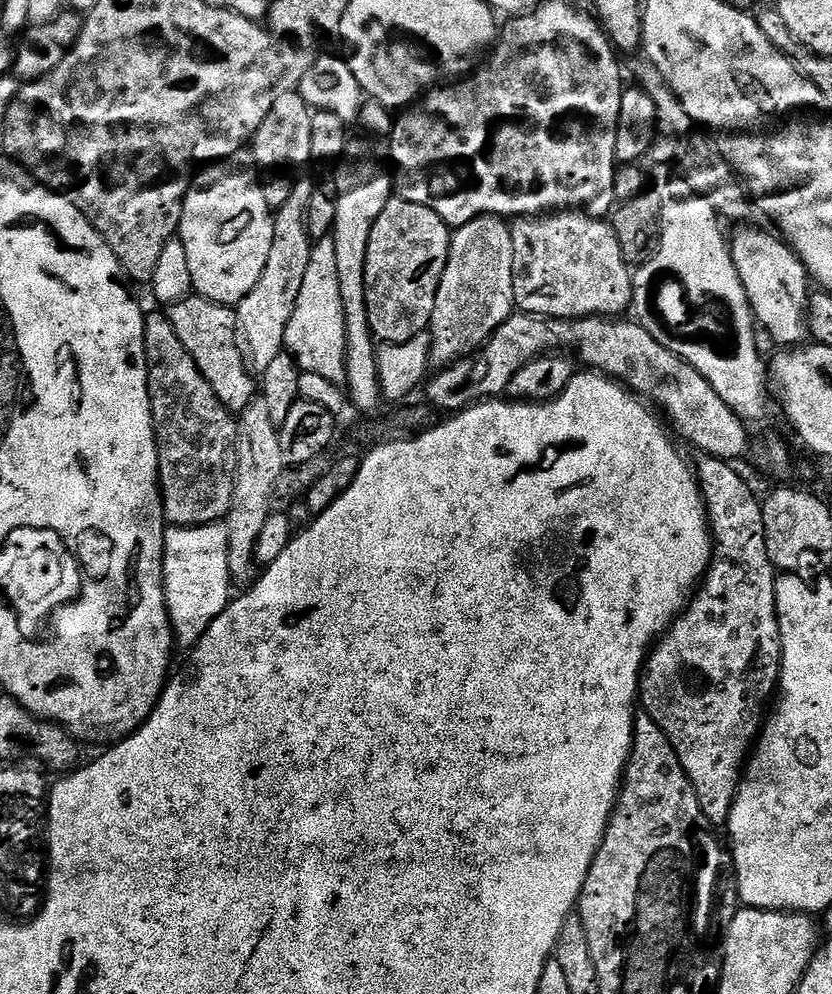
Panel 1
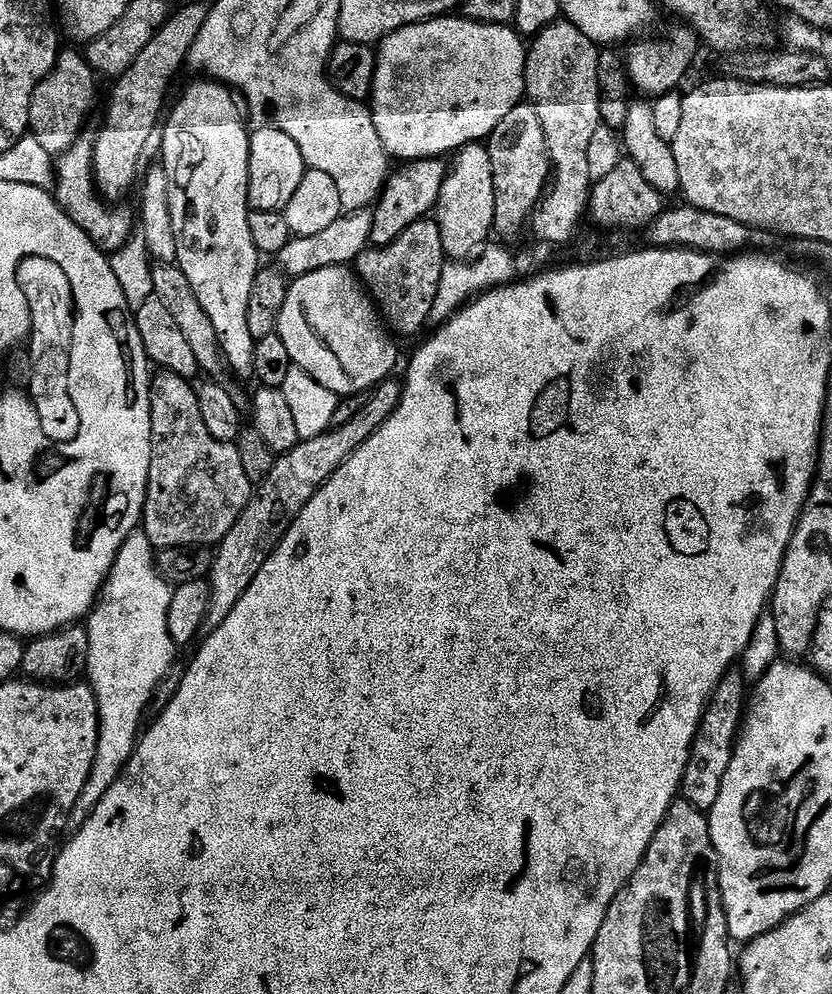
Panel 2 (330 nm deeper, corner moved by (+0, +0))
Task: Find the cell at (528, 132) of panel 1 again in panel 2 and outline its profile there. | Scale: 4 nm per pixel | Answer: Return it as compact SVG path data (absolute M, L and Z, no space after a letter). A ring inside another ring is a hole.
M440 158L431 160L414 160L403 165L401 172L393 171L388 183L372 208L372 239L373 245L389 244L402 234L416 220L423 220L435 209L442 182L446 175L445 161Z

